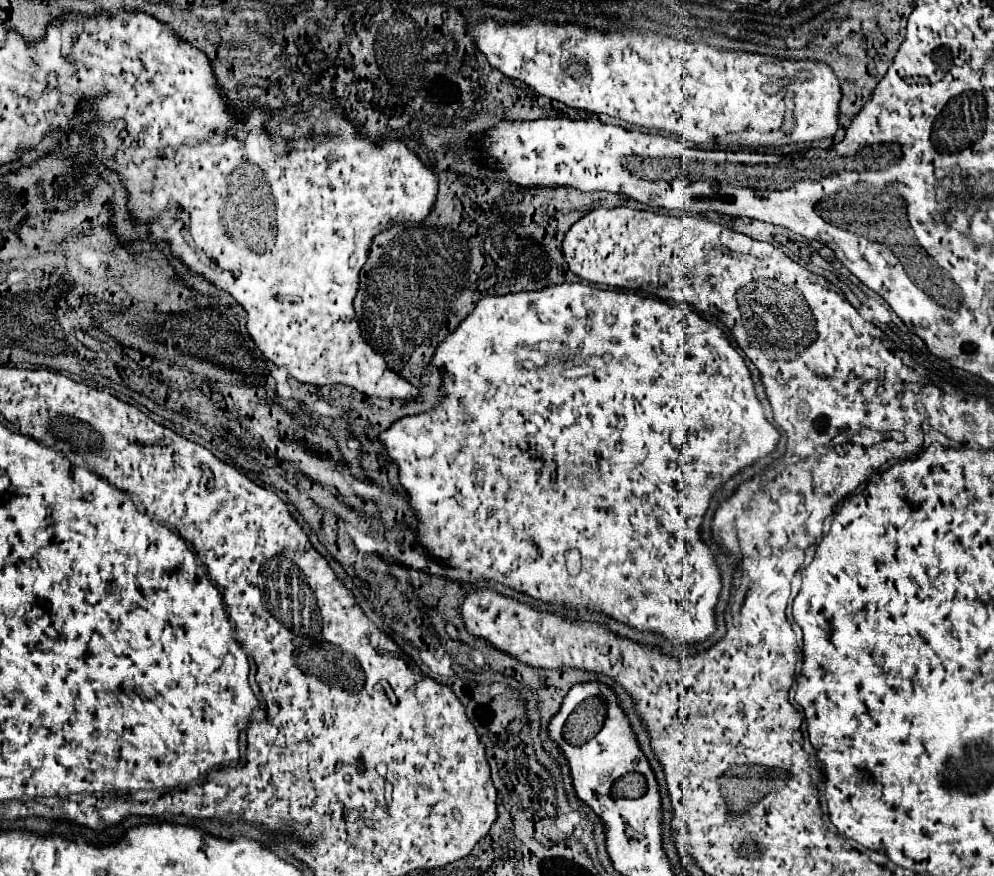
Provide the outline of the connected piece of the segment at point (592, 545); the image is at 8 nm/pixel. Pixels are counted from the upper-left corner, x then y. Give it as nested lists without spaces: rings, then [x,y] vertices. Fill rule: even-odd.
[[[562,283],[542,291],[484,297],[452,337],[442,341],[432,365],[444,375],[444,397],[438,407],[434,411],[398,419],[380,435],[380,441],[386,445],[388,457],[400,467],[402,487],[410,491],[410,505],[420,521],[420,543],[430,555],[470,573],[446,577],[476,583],[480,575],[510,585],[550,605],[566,603],[568,607],[598,609],[642,631],[656,631],[668,637],[674,645],[698,643],[716,631],[714,607],[720,593],[720,571],[714,563],[712,551],[700,543],[698,527],[716,487],[742,467],[772,453],[780,439],[780,433],[766,421],[754,395],[754,385],[744,359],[730,345],[722,329],[702,319],[690,307],[670,307],[652,297],[598,289],[582,283]],[[568,549],[578,549],[582,555],[578,577],[572,577],[566,569],[564,555]]]

